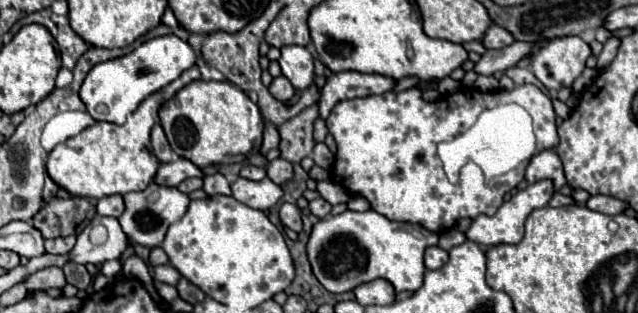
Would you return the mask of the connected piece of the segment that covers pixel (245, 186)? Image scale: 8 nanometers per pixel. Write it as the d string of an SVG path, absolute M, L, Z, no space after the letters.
M239 176L231 184L231 194L235 200L239 200L241 204L245 204L249 208L269 210L283 196L283 188L275 182L271 182L269 178L247 180L247 178Z

